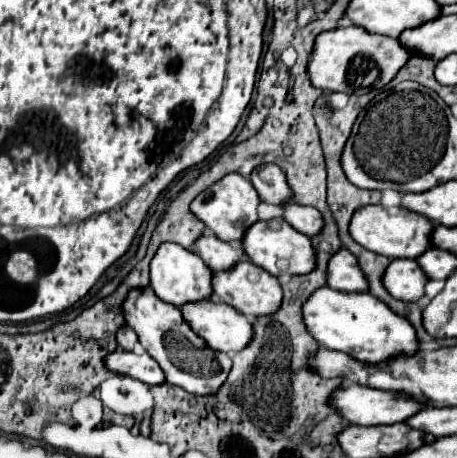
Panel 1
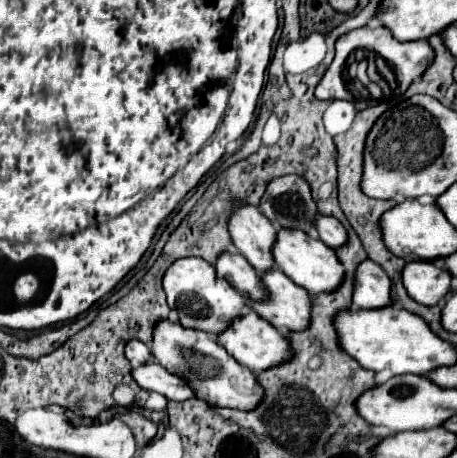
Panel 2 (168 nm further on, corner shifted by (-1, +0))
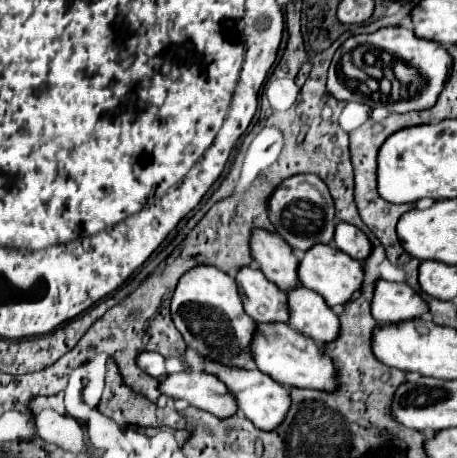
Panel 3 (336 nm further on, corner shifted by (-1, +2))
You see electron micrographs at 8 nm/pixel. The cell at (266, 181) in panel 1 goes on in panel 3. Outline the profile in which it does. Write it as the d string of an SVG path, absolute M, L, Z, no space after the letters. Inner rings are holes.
M296 174L284 180L270 198L270 222L274 224L278 236L282 236L294 250L306 252L316 244L330 244L334 238L336 216L334 200L328 186L316 174Z

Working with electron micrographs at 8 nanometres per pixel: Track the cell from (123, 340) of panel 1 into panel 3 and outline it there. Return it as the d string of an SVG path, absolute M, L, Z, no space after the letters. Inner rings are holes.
M142 352L138 356L138 366L142 366L142 370L154 378L164 378L168 374L164 358L154 352Z

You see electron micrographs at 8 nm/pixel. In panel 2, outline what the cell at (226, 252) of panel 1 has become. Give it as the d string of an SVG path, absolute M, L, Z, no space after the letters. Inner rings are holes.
M220 252L220 256L214 262L216 276L228 280L238 292L248 294L250 298L262 300L264 298L264 288L258 280L256 270L248 264L248 260L238 254L238 252Z

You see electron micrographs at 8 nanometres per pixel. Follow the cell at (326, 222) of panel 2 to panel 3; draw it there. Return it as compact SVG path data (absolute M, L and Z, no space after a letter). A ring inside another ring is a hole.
M340 222L340 224L336 226L334 244L336 244L342 252L350 254L350 256L356 258L356 260L366 260L366 258L370 256L370 252L372 252L372 246L370 246L368 236L366 236L360 228L356 228L356 226L352 226L352 224L344 224L344 222Z

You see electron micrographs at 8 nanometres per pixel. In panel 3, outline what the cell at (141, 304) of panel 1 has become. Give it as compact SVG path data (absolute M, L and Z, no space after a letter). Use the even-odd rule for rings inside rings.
M204 360L204 366L206 366L208 372L216 374L218 378L222 378L228 384L228 390L238 400L240 412L256 428L260 428L264 432L272 432L272 430L276 430L284 422L284 418L286 418L286 414L290 410L290 392L286 390L286 386L278 384L268 374L264 374L264 372L260 372L256 368L254 370L222 370L222 366L214 366L212 362L206 362L206 360Z

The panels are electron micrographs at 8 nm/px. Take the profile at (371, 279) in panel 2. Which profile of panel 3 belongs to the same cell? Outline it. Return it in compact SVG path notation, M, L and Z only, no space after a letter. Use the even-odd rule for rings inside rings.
M386 280L376 282L372 316L380 324L400 324L406 320L422 318L428 312L428 304L418 292L406 284L394 284Z

